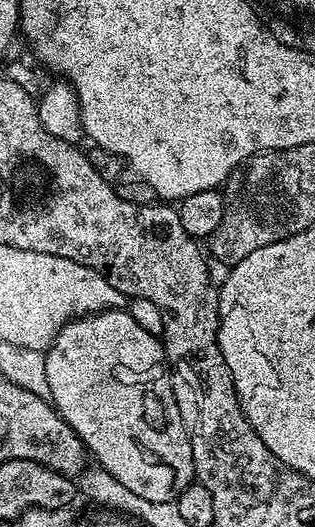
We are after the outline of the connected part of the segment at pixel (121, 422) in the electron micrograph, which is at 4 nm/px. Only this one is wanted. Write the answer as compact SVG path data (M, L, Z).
M126 309L98 311L78 317L63 327L44 360L52 406L72 426L91 458L93 455L96 458L93 460L110 473L110 477L118 477L130 493L138 493L138 497L146 497L146 501L174 501L187 489L194 479L192 450L182 413L178 413L168 356L157 336L139 327Z

